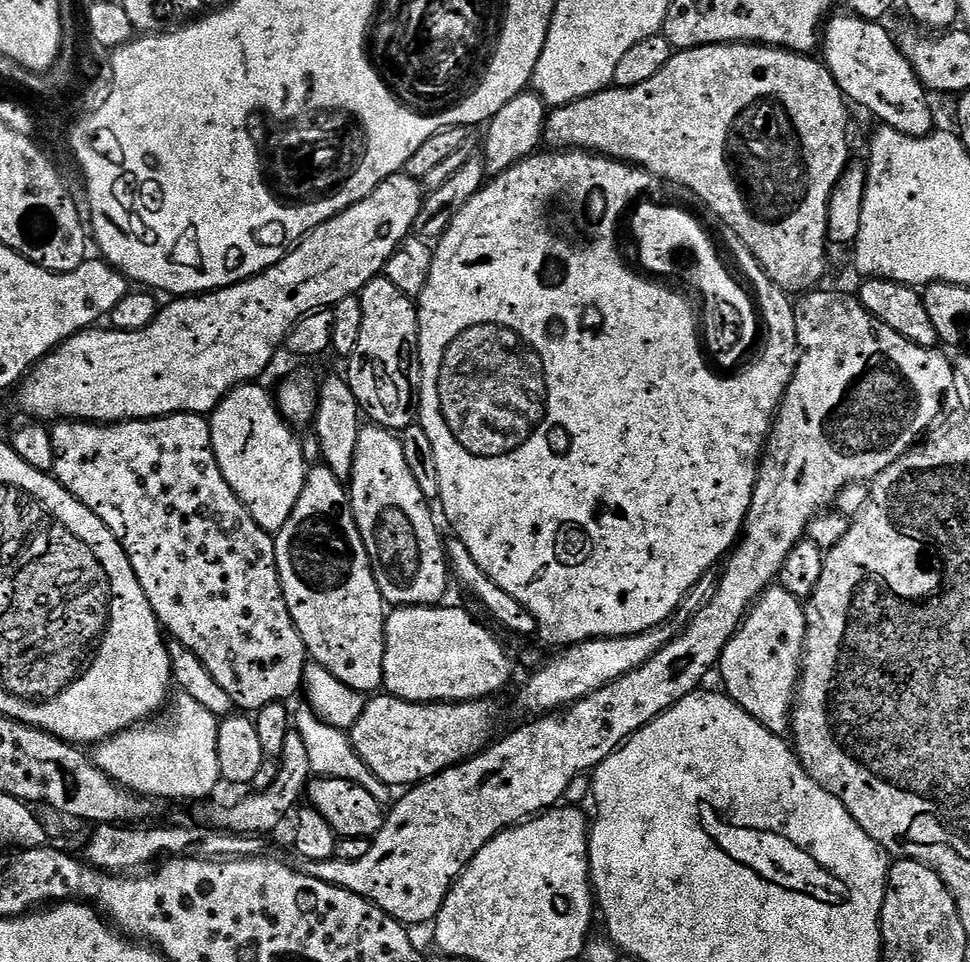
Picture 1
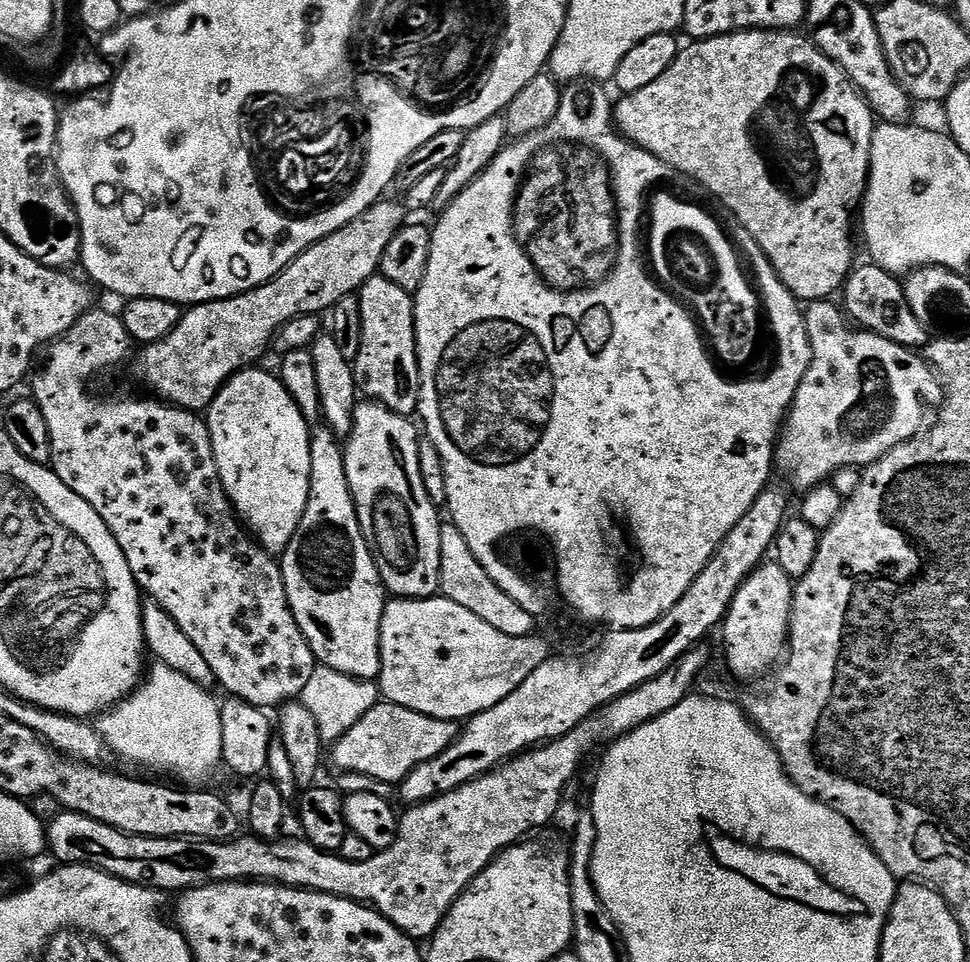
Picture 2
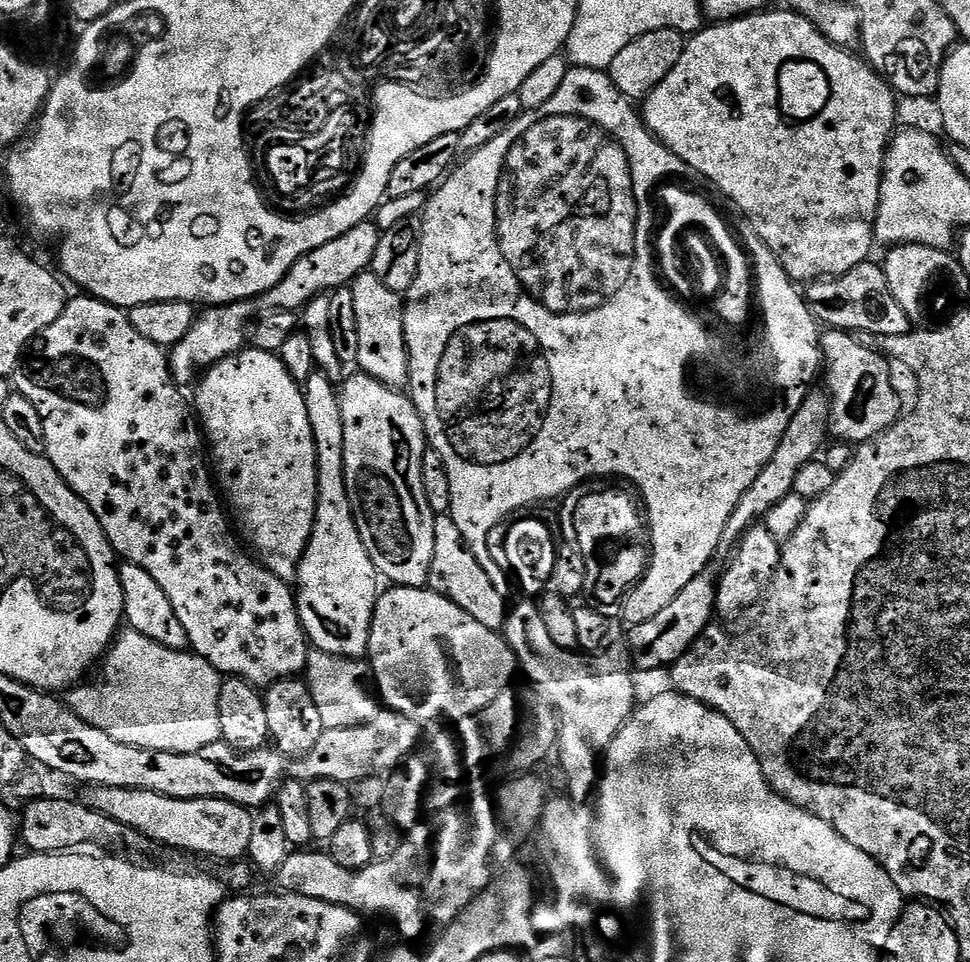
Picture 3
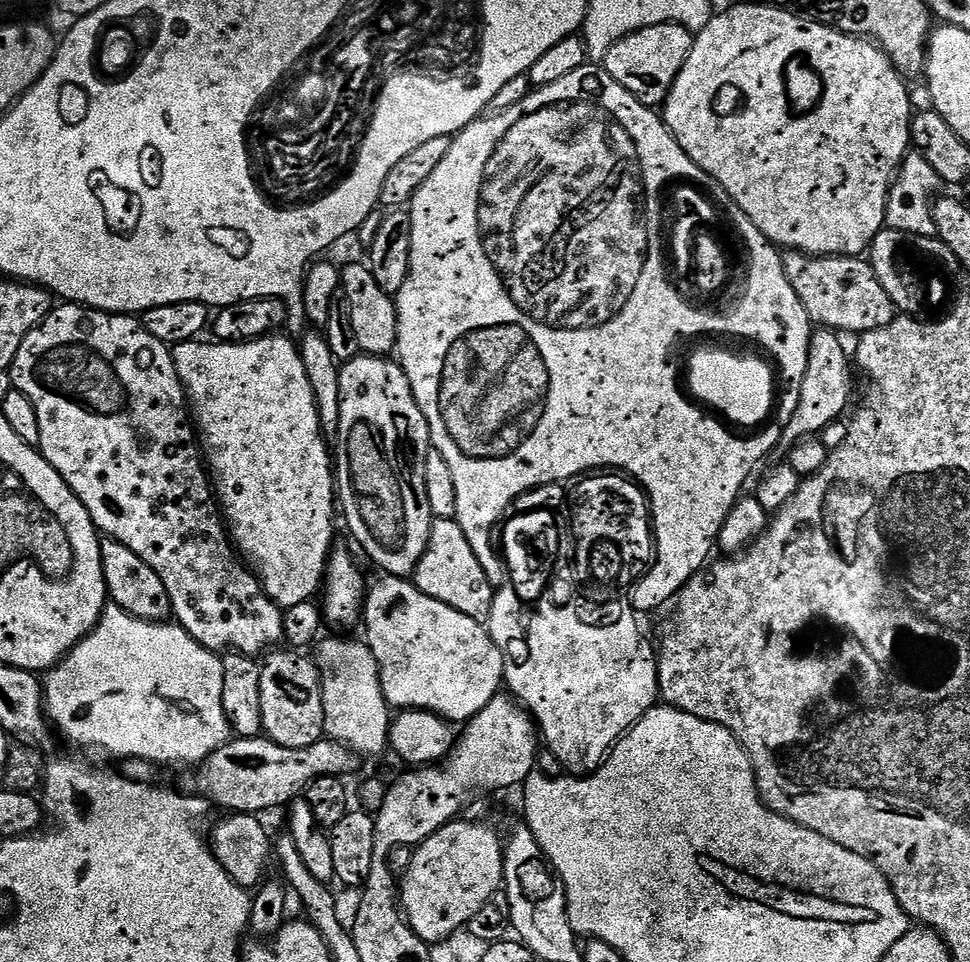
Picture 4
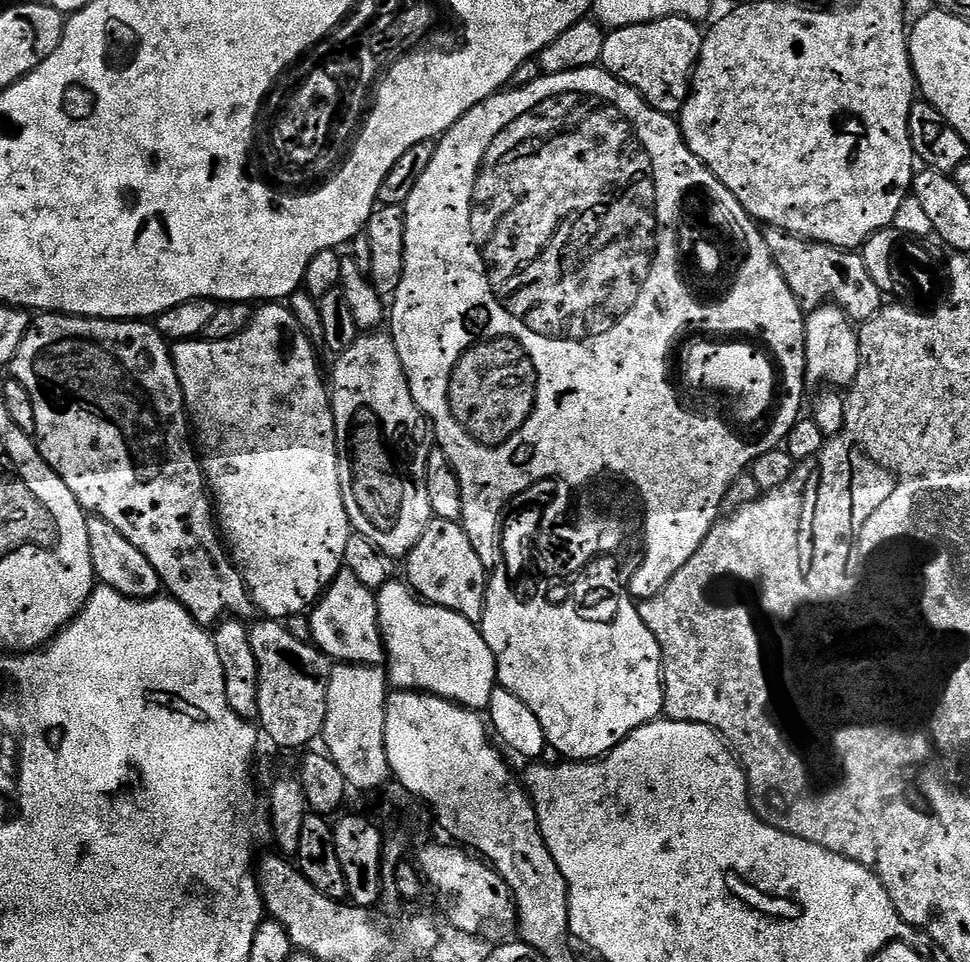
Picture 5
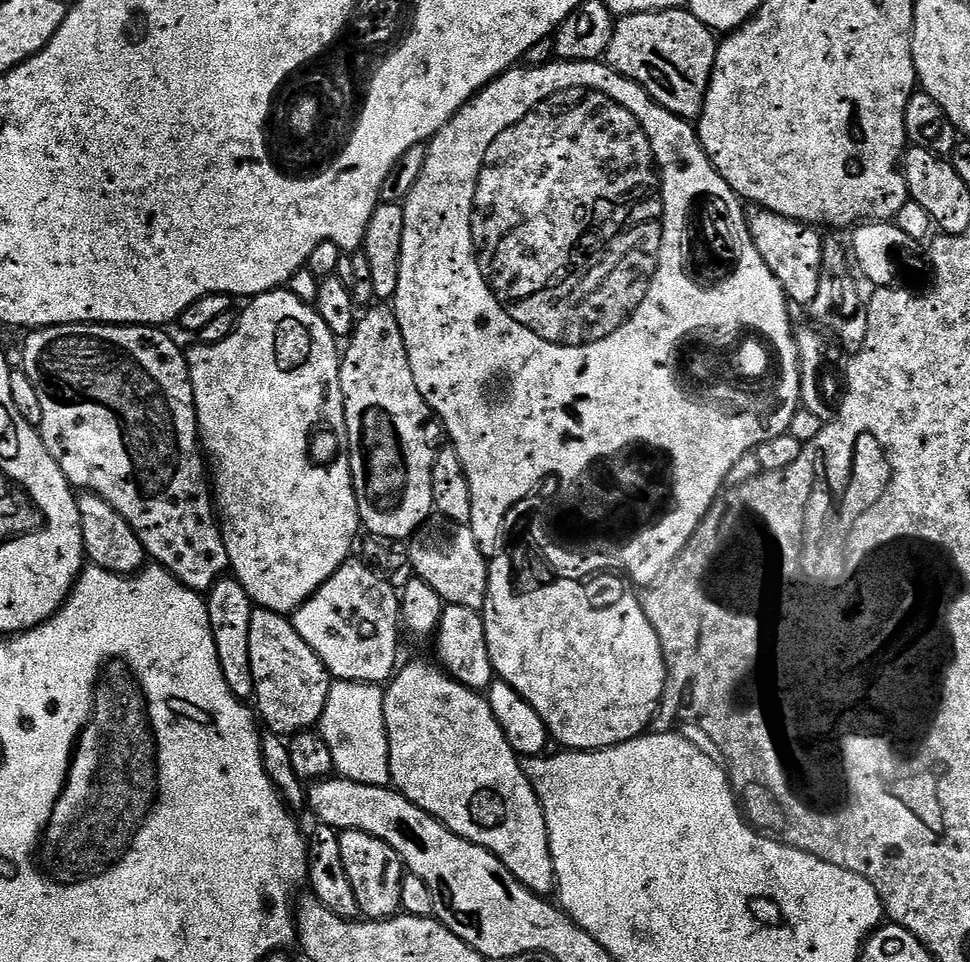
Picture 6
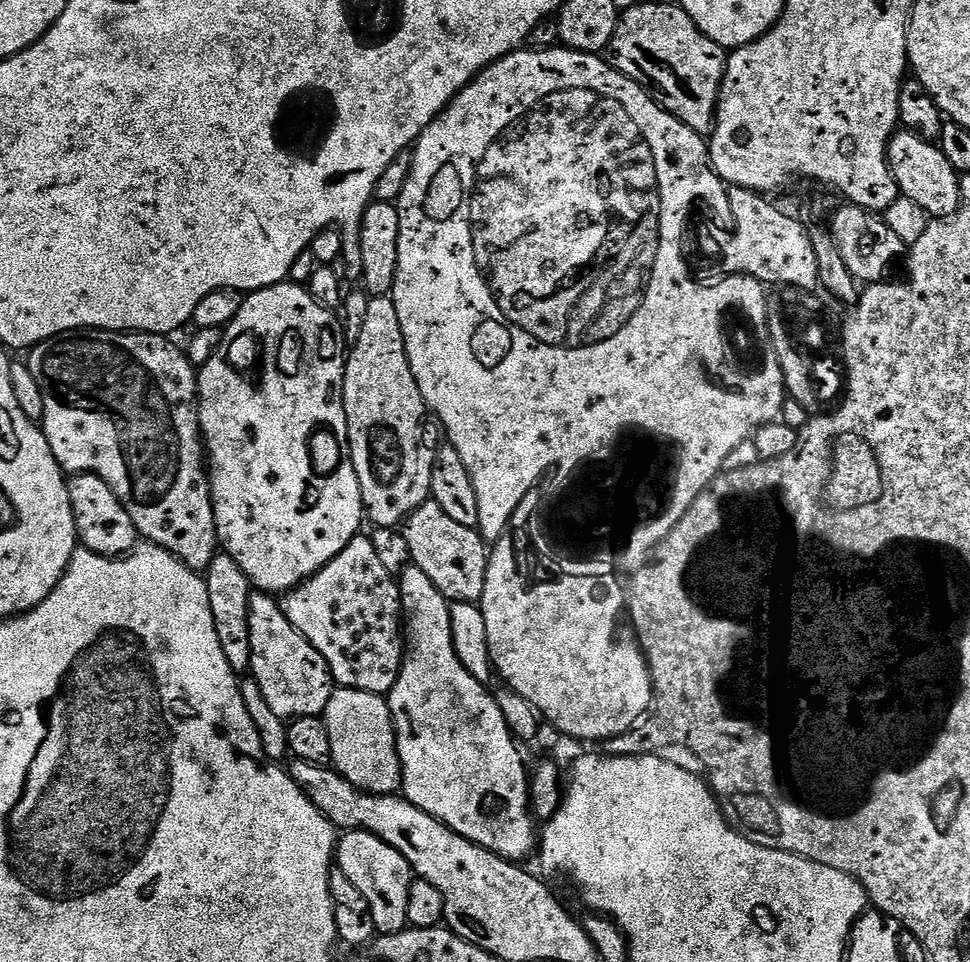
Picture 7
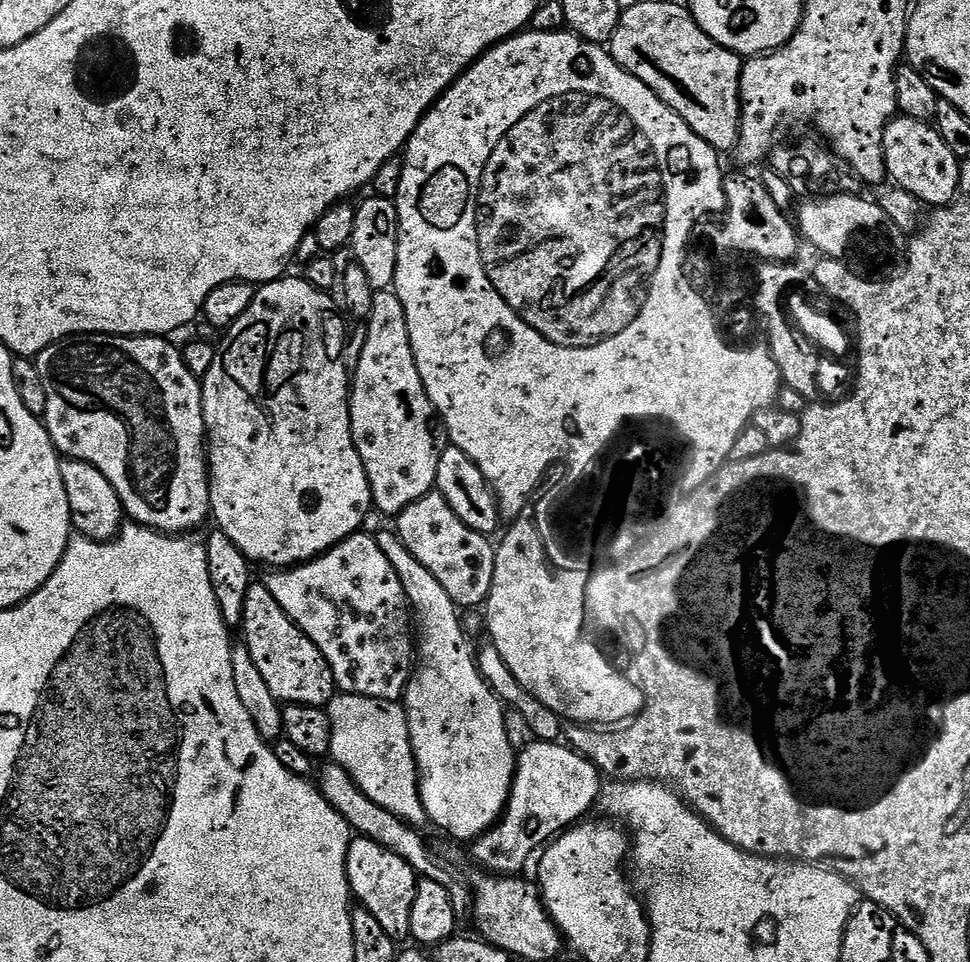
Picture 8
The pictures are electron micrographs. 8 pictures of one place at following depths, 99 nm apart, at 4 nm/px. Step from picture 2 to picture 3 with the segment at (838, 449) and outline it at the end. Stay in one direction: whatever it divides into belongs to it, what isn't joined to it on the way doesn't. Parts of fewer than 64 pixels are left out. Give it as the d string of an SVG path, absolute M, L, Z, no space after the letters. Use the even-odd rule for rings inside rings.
M839 330L825 331L820 337L822 380L828 383L826 391L831 405L828 430L837 441L853 446L875 440L902 416L900 396L888 373L889 357L856 340L859 339L855 335Z

